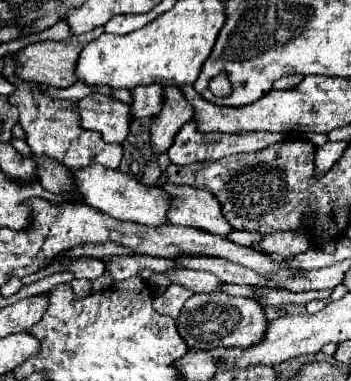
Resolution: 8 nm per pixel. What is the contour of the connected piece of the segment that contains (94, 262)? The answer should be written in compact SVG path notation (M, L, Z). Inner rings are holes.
M67 257L67 259L61 259L61 263L53 263L29 277L23 277L21 283L23 285L31 285L43 277L49 277L49 275L55 275L55 273L65 273L69 271L75 279L97 279L103 275L105 271L105 263L99 261L97 257Z

